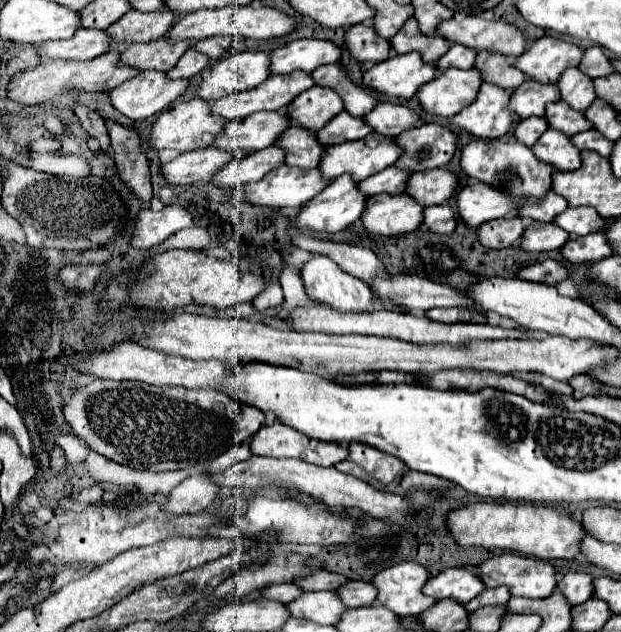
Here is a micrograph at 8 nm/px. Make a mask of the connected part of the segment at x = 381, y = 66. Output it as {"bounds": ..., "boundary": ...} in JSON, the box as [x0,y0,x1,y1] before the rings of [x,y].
{"bounds":[361,52,435,100],"boundary":[[[409,52],[375,64],[363,74],[361,82],[377,94],[409,100],[415,96],[417,88],[433,80],[435,74],[435,66],[425,64],[417,52]]]}

